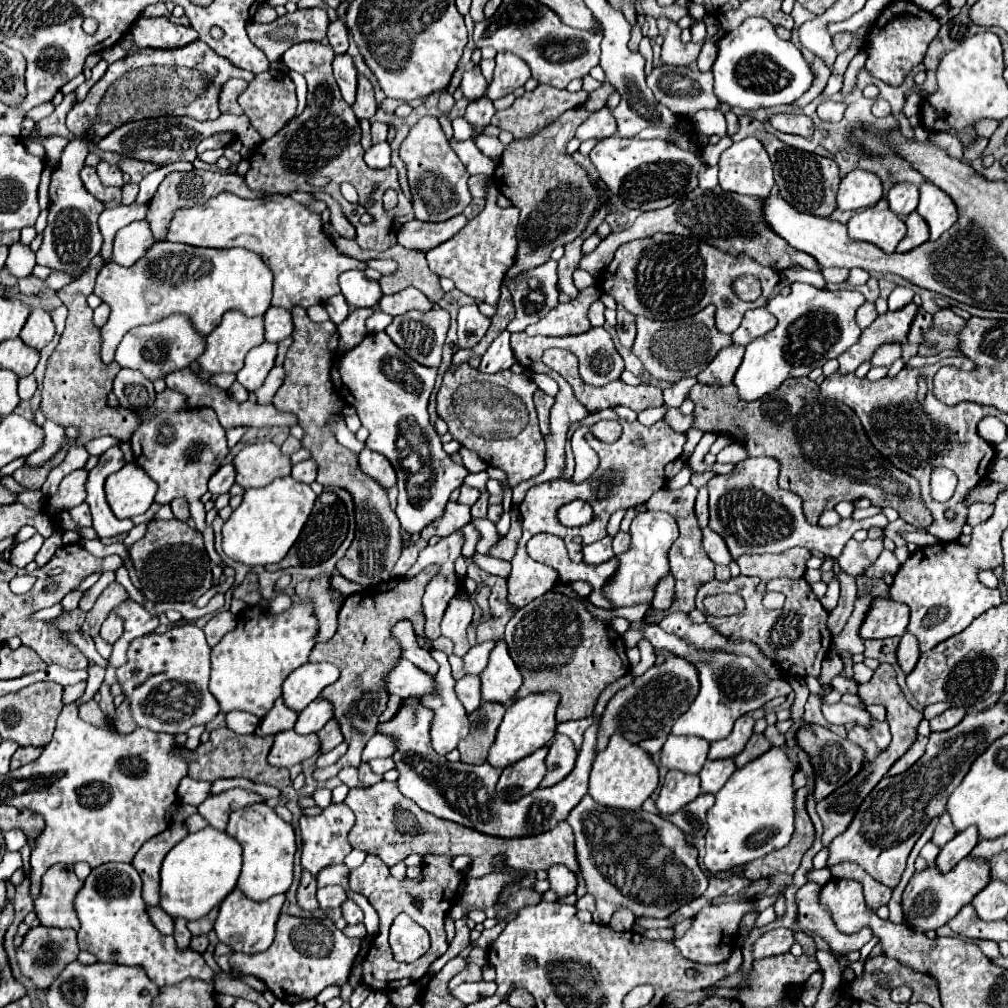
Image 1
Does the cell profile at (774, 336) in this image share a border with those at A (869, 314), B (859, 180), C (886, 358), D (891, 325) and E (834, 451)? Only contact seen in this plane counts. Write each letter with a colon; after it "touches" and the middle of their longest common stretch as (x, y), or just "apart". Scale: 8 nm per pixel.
A: touches (855, 316)
B: apart
C: apart
D: touches (850, 345)
E: touches (767, 392)

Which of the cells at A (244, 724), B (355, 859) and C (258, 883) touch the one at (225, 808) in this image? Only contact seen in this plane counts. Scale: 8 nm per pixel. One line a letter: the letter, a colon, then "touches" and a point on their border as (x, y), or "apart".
A: apart
B: apart
C: touches (241, 808)

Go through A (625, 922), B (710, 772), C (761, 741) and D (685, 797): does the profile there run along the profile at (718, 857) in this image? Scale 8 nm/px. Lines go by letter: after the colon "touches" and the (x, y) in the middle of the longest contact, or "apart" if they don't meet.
A: apart
B: touches (726, 781)
C: touches (754, 758)
D: apart

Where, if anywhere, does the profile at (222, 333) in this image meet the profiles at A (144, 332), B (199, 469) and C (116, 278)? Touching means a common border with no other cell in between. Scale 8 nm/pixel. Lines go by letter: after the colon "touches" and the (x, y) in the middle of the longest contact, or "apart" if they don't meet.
A: touches (204, 349)
B: apart
C: touches (229, 310)

